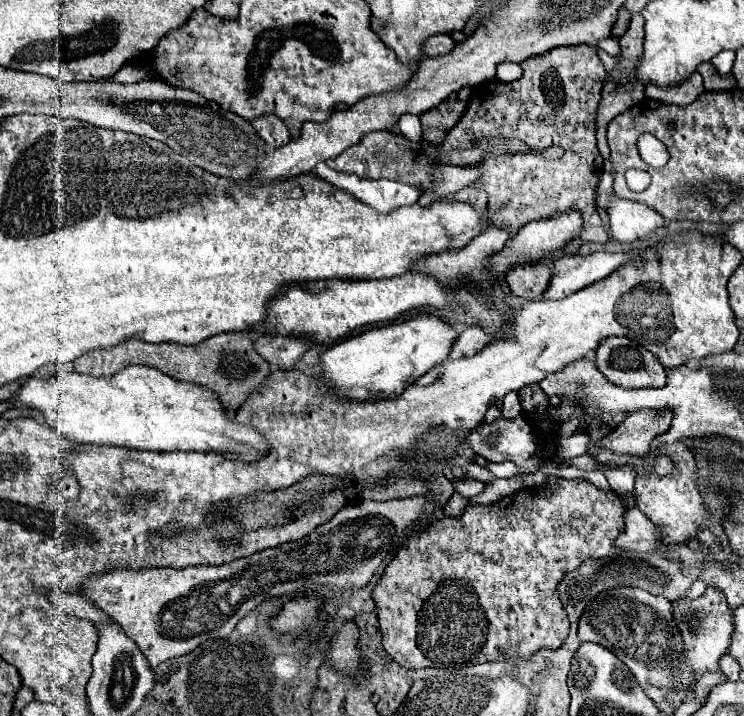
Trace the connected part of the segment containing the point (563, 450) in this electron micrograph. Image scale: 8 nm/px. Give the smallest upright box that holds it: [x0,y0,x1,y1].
[558,434,590,458]

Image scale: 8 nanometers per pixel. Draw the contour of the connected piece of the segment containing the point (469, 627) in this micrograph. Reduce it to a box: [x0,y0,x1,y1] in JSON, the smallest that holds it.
[372,478,626,668]

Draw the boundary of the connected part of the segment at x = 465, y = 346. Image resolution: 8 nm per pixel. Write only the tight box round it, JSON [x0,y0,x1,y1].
[450,326,492,358]

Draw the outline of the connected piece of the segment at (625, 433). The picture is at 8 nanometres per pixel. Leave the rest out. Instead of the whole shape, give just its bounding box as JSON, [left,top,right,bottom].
[590,410,672,456]

